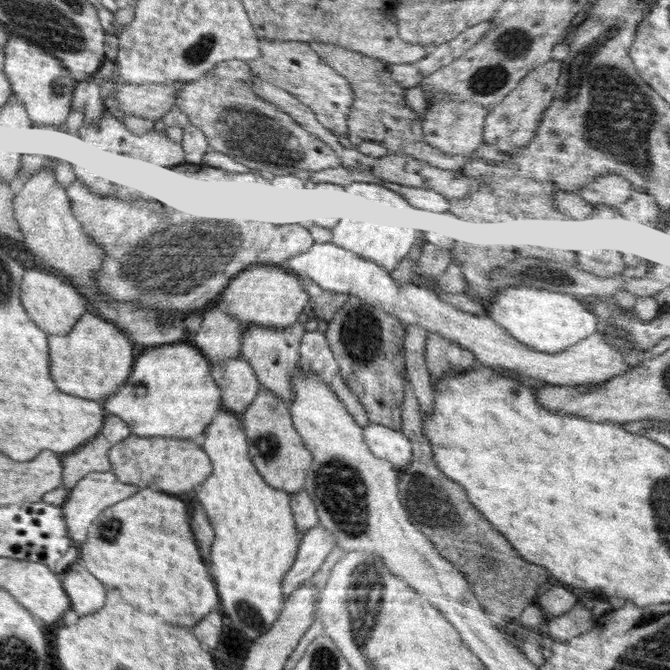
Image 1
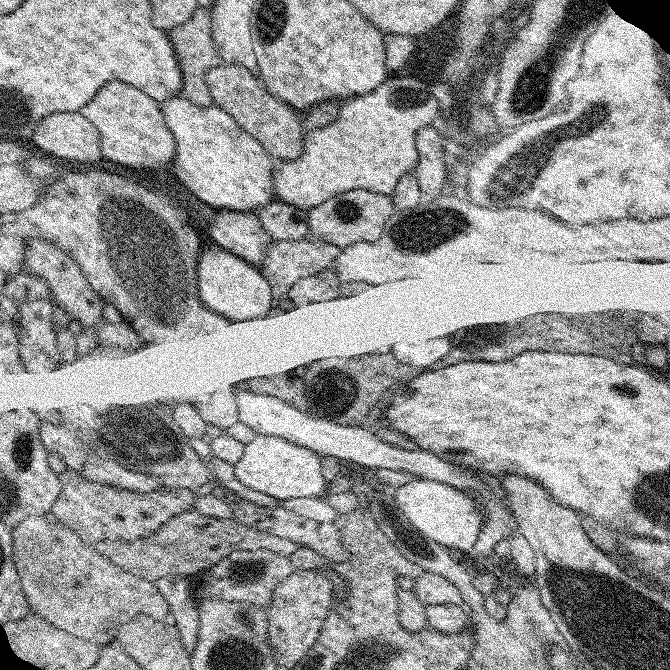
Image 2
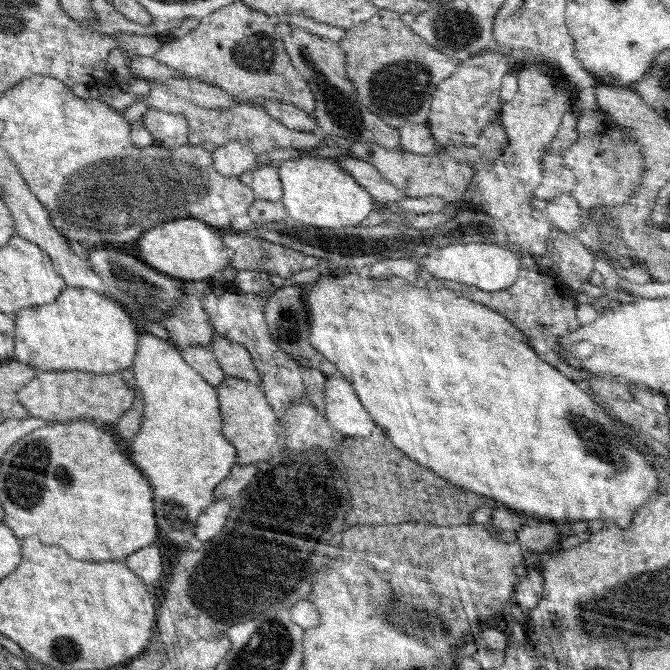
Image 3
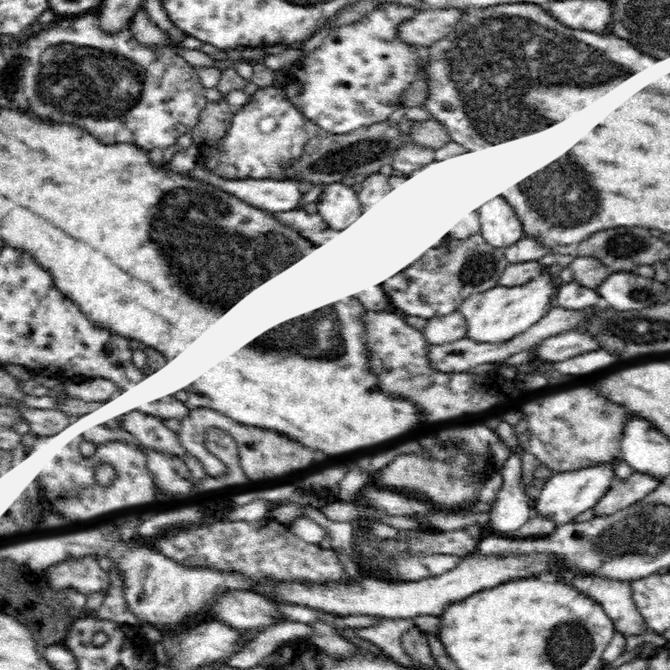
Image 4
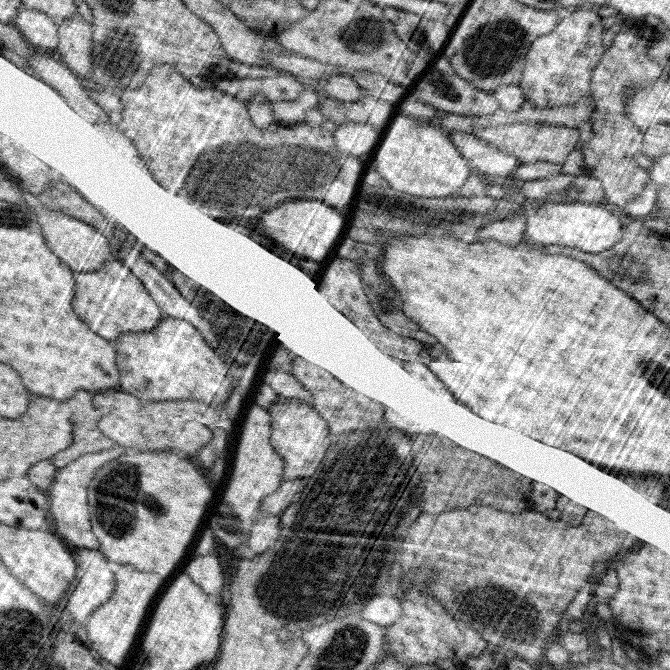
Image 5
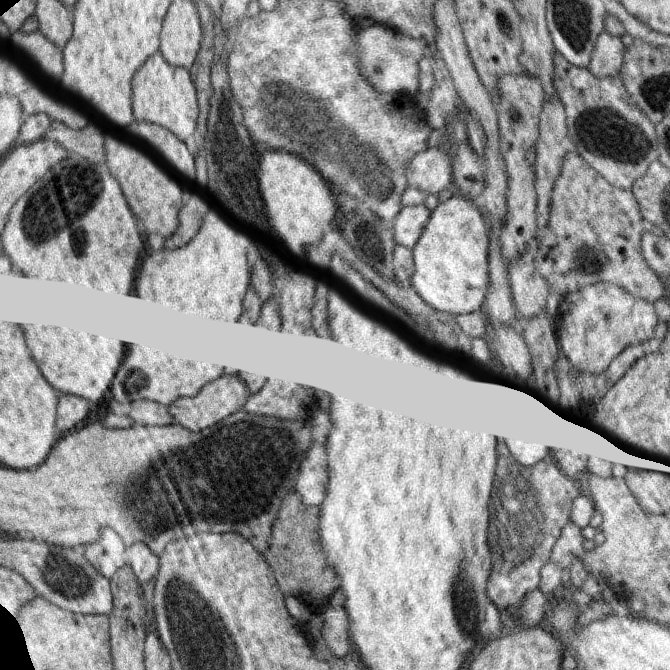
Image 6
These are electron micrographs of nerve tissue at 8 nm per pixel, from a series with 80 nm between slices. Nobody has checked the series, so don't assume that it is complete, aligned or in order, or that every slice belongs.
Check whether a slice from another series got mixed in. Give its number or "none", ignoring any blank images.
4

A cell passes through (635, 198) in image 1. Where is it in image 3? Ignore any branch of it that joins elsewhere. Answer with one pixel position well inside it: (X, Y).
(563, 212)

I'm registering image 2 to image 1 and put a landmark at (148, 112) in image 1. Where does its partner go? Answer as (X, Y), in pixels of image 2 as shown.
(40, 309)

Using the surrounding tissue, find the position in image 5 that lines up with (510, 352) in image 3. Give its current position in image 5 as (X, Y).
(621, 315)

